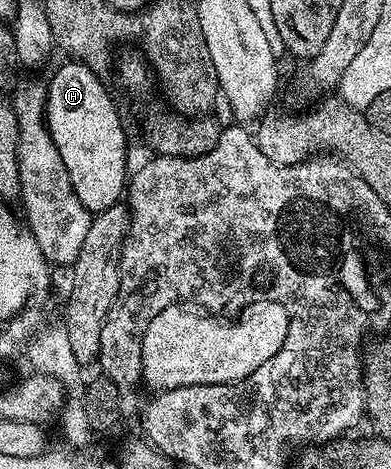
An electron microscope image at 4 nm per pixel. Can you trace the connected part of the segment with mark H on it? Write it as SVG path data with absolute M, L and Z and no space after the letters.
M76 59L66 60L66 65L61 65L53 73L53 78L47 81L47 92L45 95L45 124L49 127L49 134L55 143L55 147L59 151L59 155L63 159L63 167L67 167L67 175L71 179L71 187L75 191L75 195L79 195L79 203L83 203L83 207L87 207L90 213L96 215L103 212L107 207L118 204L122 200L123 194L127 189L127 173L125 177L125 129L121 126L121 117L117 114L117 105L109 98L109 93L105 90L105 85L99 78L93 74L94 70L88 65L82 65Z

